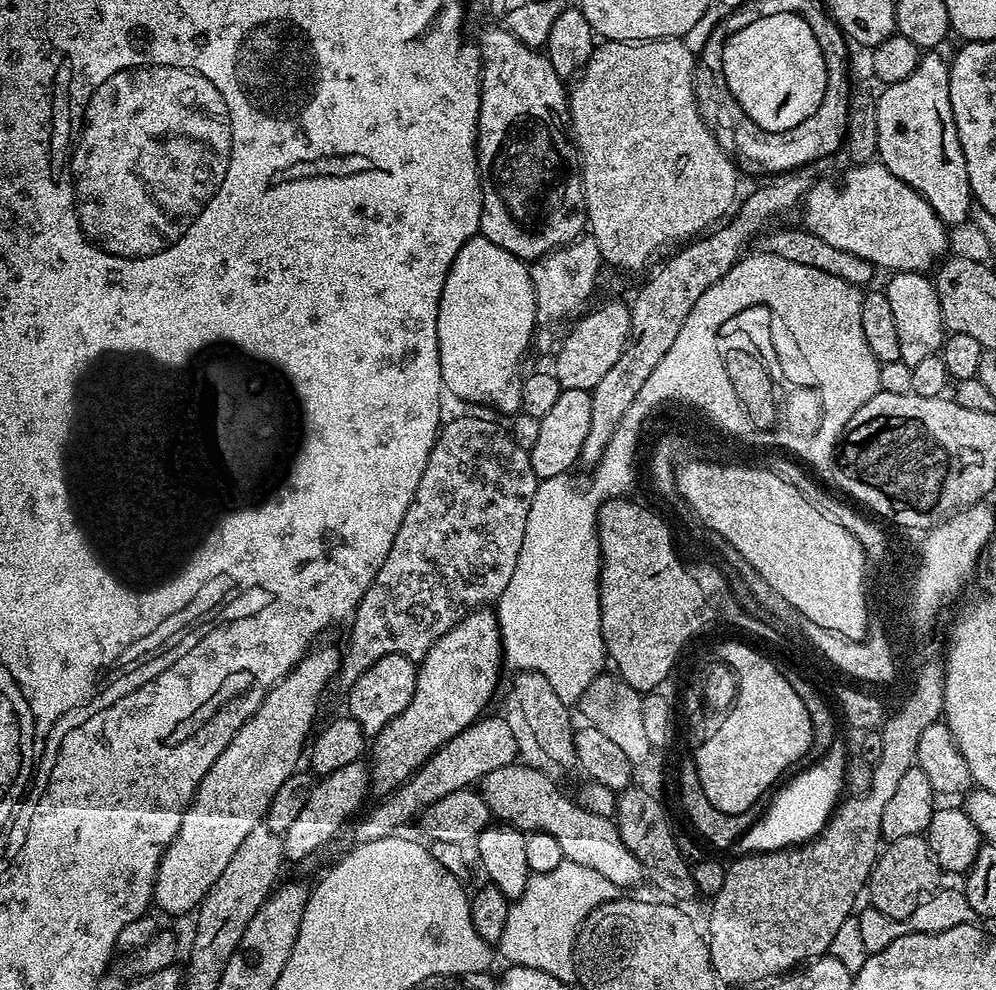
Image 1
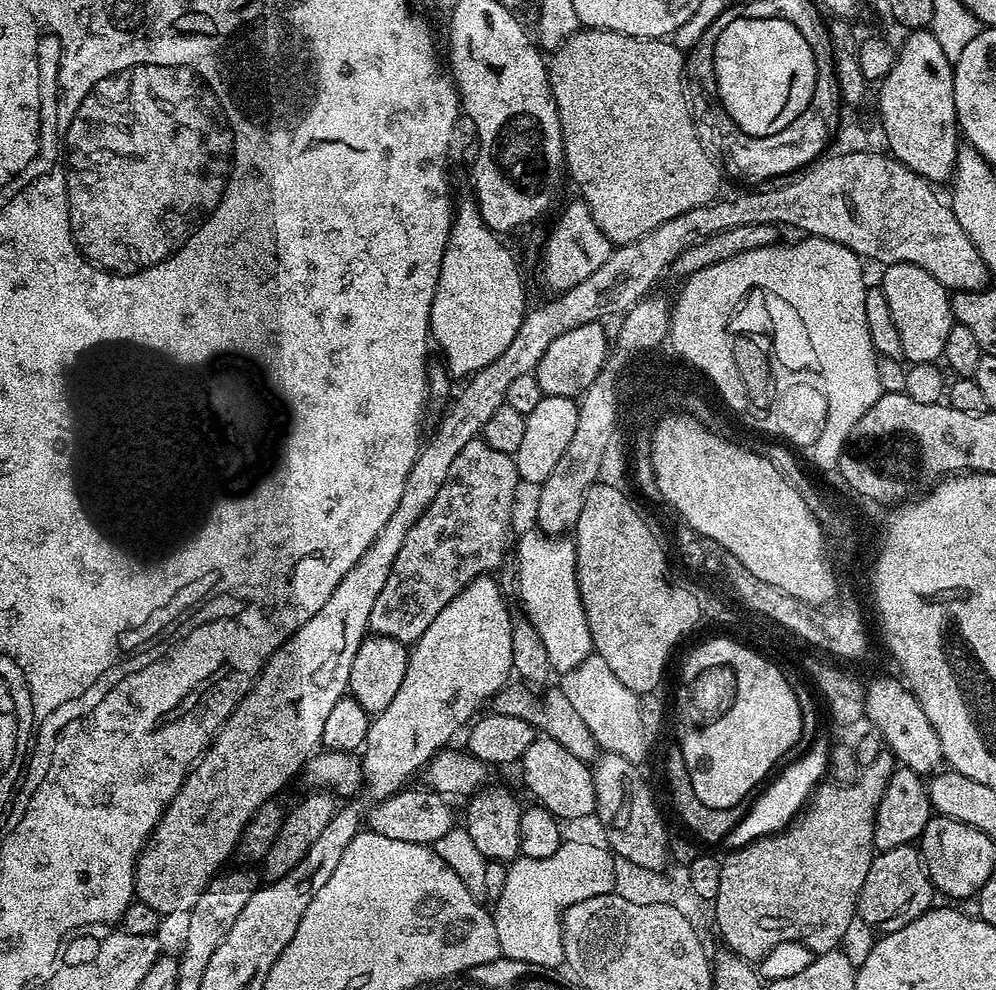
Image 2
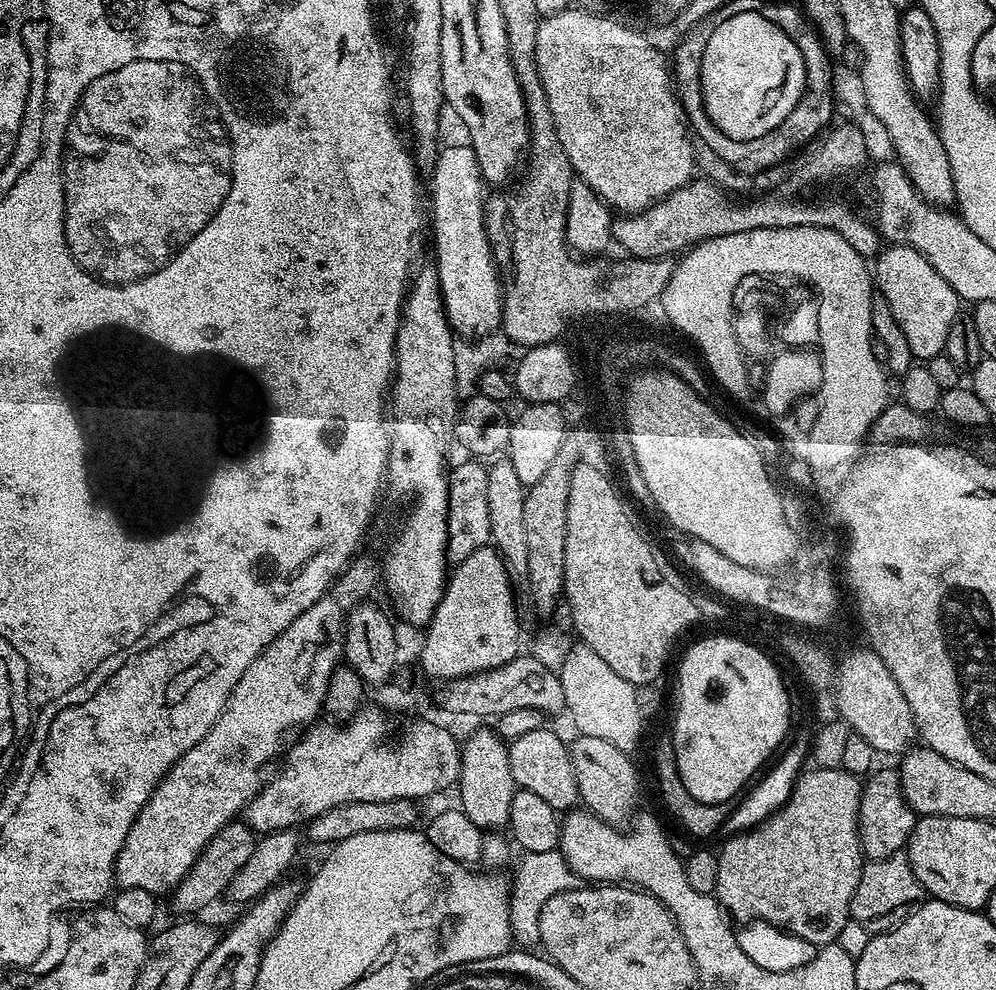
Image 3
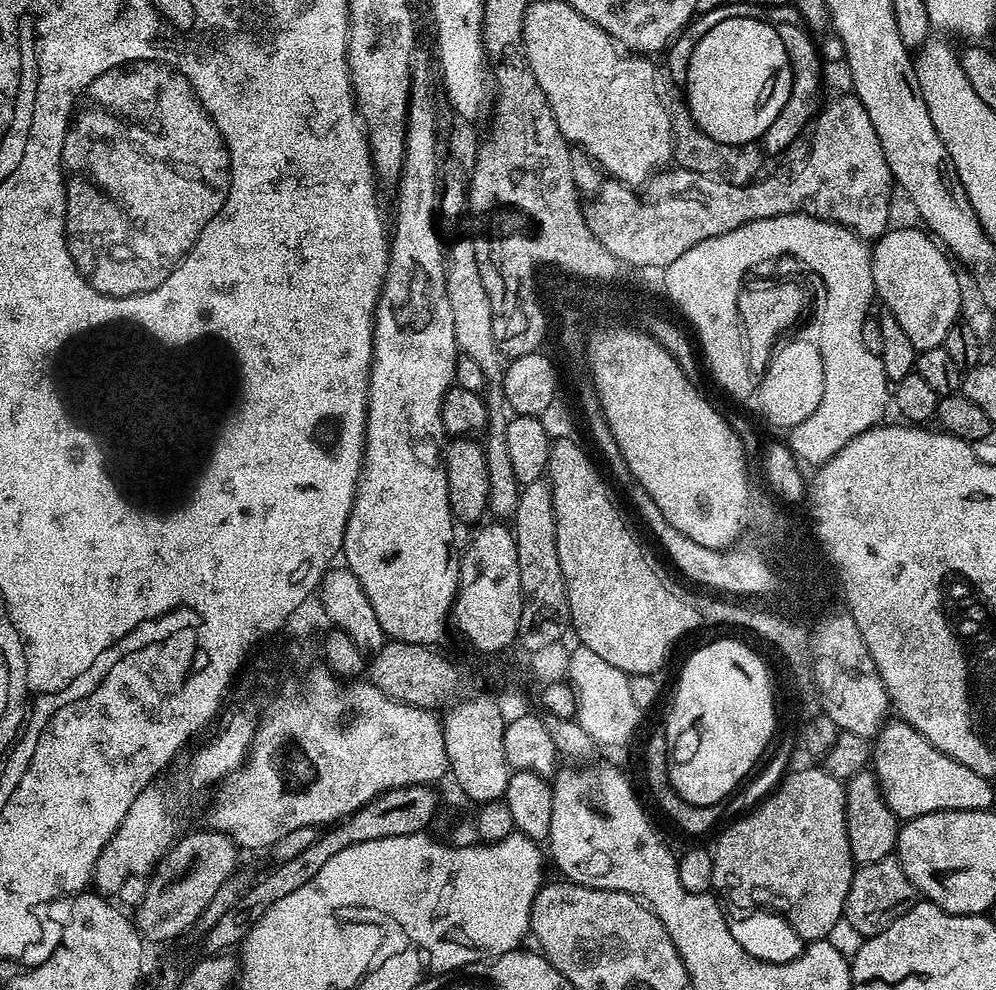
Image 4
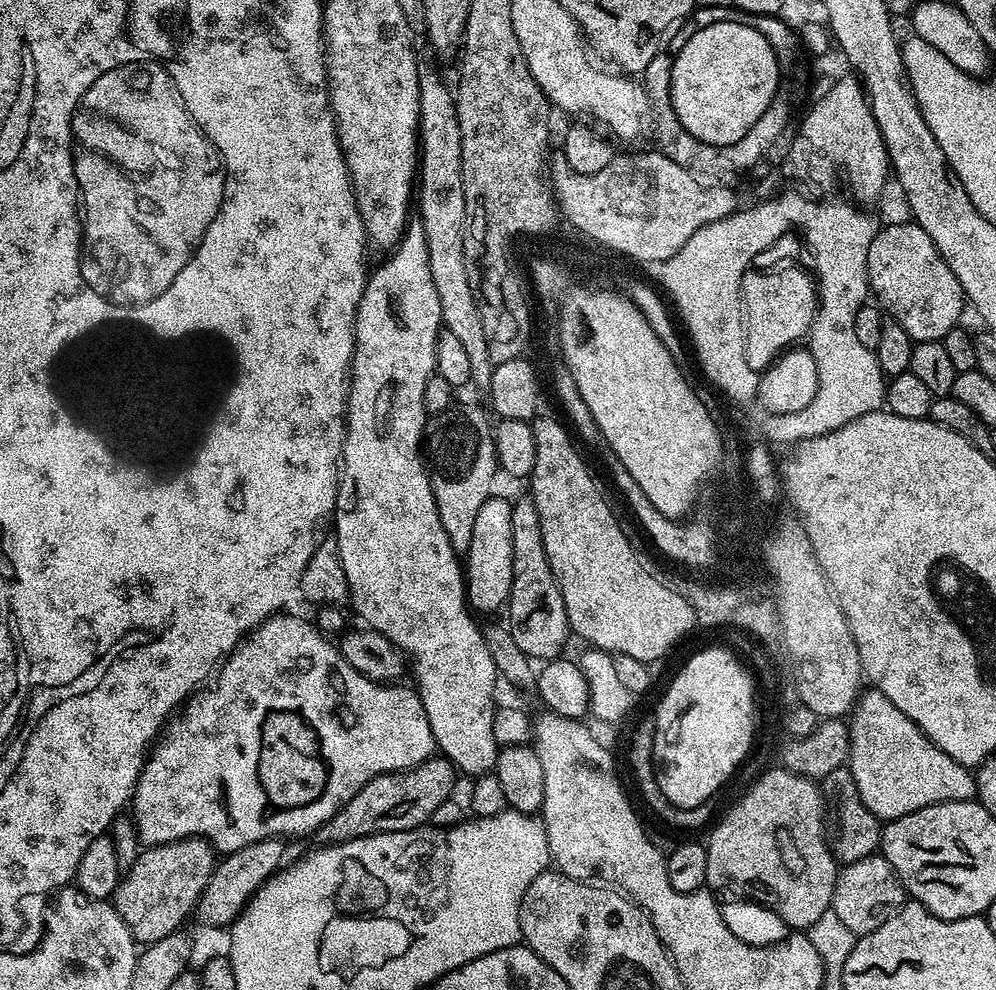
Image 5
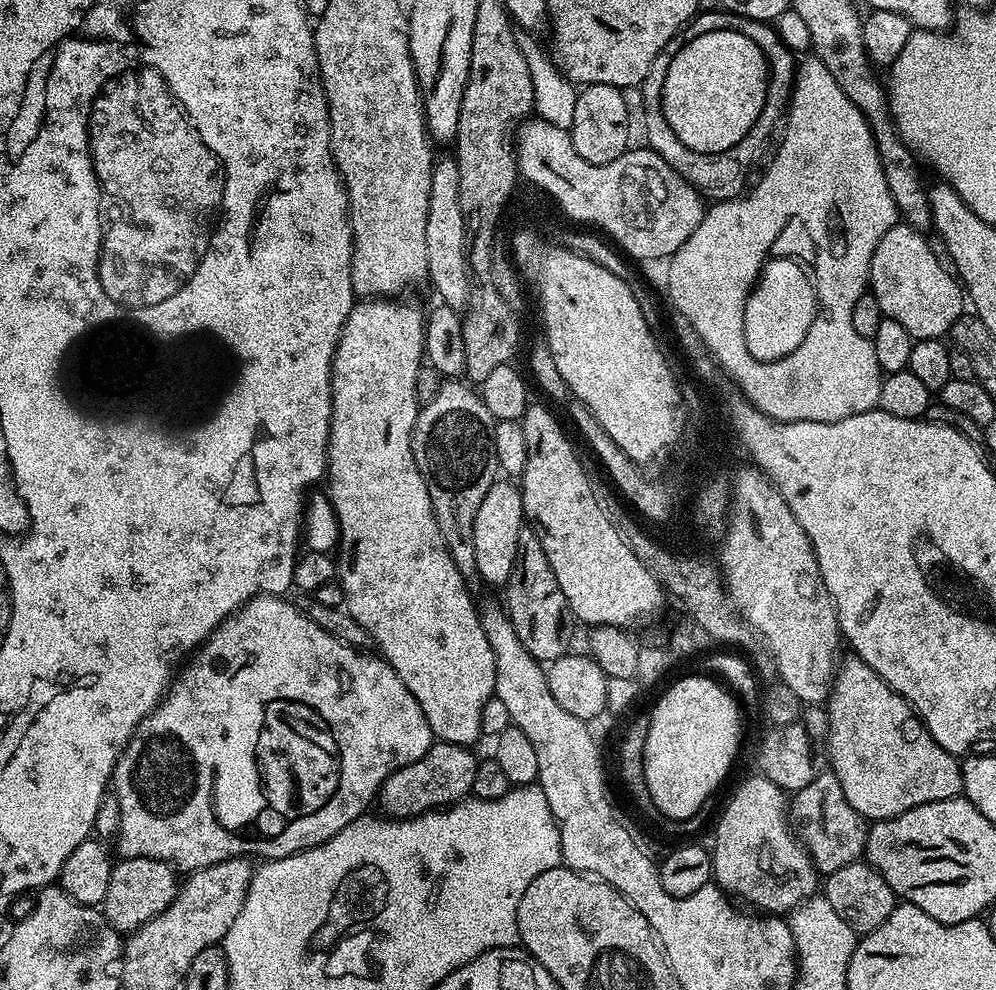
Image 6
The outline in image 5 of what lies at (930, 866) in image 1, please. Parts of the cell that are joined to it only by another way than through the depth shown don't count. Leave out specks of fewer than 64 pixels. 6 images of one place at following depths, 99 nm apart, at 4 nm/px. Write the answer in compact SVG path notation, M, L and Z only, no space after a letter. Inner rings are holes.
M882 854L858 858L858 862L843 865L836 874L836 886L831 911L857 938L870 934L882 926L906 902L906 893L894 866Z

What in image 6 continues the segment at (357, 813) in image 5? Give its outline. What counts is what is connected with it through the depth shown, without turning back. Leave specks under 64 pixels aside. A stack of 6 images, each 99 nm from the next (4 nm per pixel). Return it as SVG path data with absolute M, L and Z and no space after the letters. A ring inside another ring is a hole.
M436 742L422 758L418 758L418 762L410 762L410 766L402 766L397 772L390 773L378 793L378 804L384 807L383 815L407 820L410 816L440 810L465 799L474 786L478 763L478 756L472 751L468 746Z

